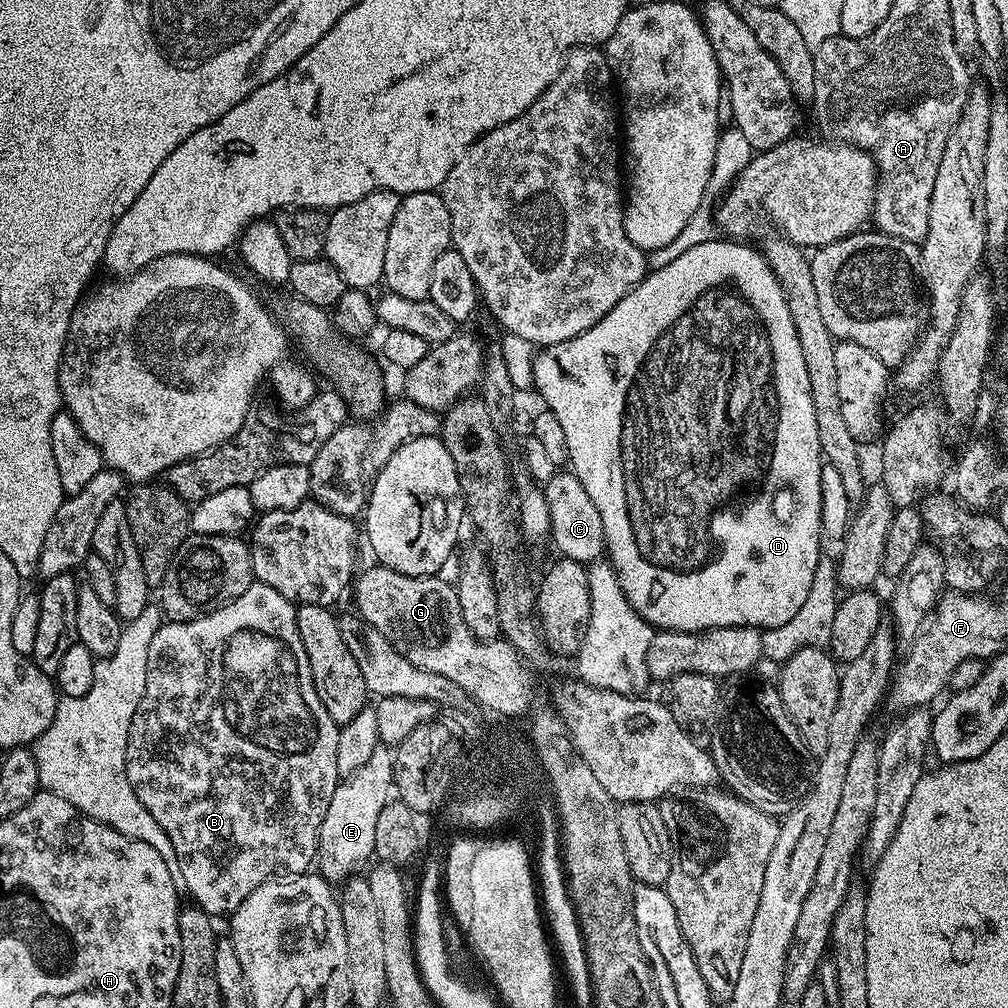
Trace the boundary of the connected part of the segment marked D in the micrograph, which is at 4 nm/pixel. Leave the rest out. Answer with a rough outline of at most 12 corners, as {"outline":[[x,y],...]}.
{"outline":[[713,238],[532,380],[656,630],[822,553],[778,278]]}

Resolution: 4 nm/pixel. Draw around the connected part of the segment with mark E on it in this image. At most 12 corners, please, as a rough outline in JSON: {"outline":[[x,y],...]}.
{"outline":[[393,749],[341,779],[318,830],[325,880],[363,873],[394,788]]}

